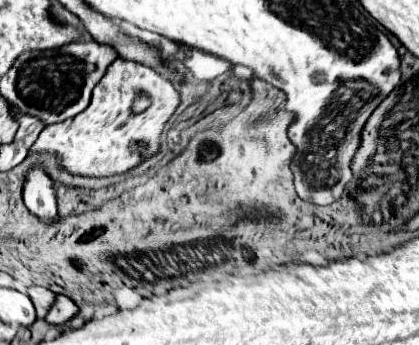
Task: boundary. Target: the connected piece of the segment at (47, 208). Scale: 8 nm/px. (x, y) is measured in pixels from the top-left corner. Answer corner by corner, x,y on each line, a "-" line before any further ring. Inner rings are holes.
35,168
25,182
23,202
27,210
41,222
53,224
57,218
57,198
53,192
53,180
41,170

